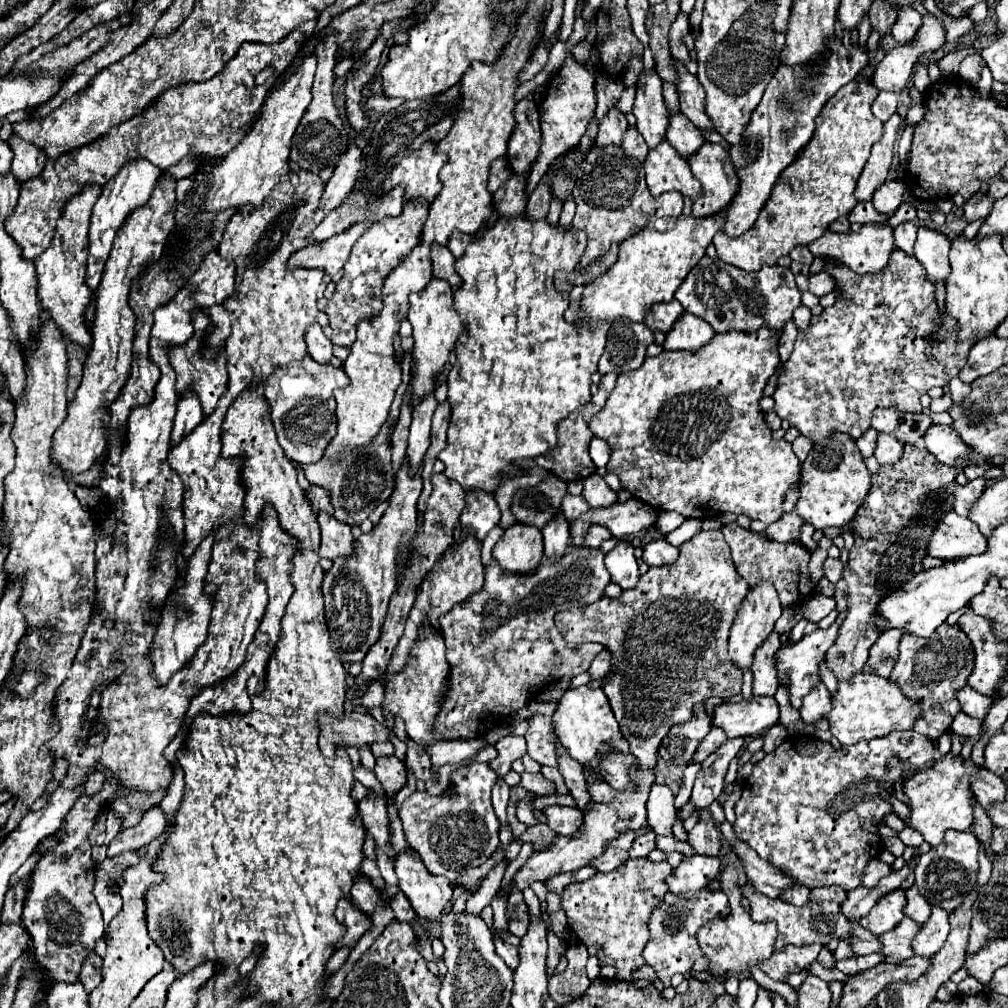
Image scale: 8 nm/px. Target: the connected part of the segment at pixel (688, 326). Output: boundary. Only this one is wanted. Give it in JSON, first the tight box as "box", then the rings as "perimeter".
{"box":[663,312,715,350],"perimeter":[[[685,312],[675,326],[671,328],[671,332],[667,334],[667,340],[663,344],[665,350],[701,350],[703,346],[707,346],[707,342],[711,342],[711,338],[715,336],[715,332],[711,330],[711,326],[707,326],[705,320]]]}

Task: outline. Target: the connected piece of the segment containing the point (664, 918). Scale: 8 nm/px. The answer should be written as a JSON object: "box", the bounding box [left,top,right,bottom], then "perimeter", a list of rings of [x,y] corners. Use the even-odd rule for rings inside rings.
{"box":[643,890,729,986],"perimeter":[[[701,890],[697,894],[687,894],[687,896],[675,896],[675,894],[667,894],[665,898],[675,898],[673,904],[663,902],[659,908],[653,910],[651,918],[649,918],[649,930],[651,930],[651,938],[643,950],[643,958],[649,966],[653,966],[657,970],[657,976],[661,978],[661,982],[665,986],[671,986],[671,978],[675,974],[687,974],[693,968],[693,962],[703,956],[699,942],[695,938],[697,930],[701,926],[705,926],[707,922],[713,922],[719,916],[727,916],[729,908],[729,900],[721,890]],[[647,952],[653,952],[655,956],[647,956]]]}

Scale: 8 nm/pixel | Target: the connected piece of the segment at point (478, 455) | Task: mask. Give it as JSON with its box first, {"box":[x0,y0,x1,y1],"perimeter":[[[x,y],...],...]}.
{"box":[439,216,610,494],"perimeter":[[[525,216],[515,218],[515,220],[505,220],[499,218],[495,220],[493,228],[489,228],[481,240],[471,242],[463,254],[463,258],[459,258],[455,262],[455,270],[461,276],[461,286],[459,290],[455,290],[453,300],[455,300],[455,310],[459,312],[459,316],[463,318],[463,332],[455,344],[455,356],[457,362],[449,372],[449,404],[451,404],[451,422],[449,422],[449,436],[447,436],[447,448],[439,454],[439,460],[445,464],[445,476],[457,480],[463,490],[483,490],[489,494],[495,494],[495,490],[499,488],[501,480],[505,478],[513,478],[513,476],[521,476],[521,468],[515,464],[517,460],[523,458],[537,458],[539,454],[547,454],[547,450],[551,450],[551,446],[555,446],[557,442],[557,434],[555,434],[555,426],[567,418],[567,414],[571,414],[573,410],[585,406],[591,398],[591,376],[597,372],[597,362],[605,350],[605,342],[607,342],[607,330],[610,329],[610,323],[601,322],[601,324],[587,324],[587,322],[575,321],[573,323],[565,322],[563,314],[569,306],[569,294],[567,292],[559,292],[559,300],[543,300],[545,294],[549,294],[555,286],[553,286],[553,276],[557,270],[563,270],[567,273],[573,272],[578,263],[570,263],[573,260],[581,260],[585,252],[585,234],[583,230],[561,230],[559,226],[553,228],[549,226],[547,220],[537,220],[537,222],[529,222]]]}

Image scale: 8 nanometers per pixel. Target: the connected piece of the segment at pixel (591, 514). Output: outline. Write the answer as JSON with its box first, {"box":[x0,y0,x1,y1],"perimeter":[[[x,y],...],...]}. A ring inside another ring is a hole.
{"box":[571,498,657,546],"perimeter":[[[629,498],[627,502],[617,502],[611,508],[591,508],[583,518],[571,524],[571,538],[575,546],[585,546],[585,532],[589,524],[606,526],[615,538],[622,539],[635,536],[639,532],[647,532],[657,522],[657,510],[639,502],[637,498]]]}

